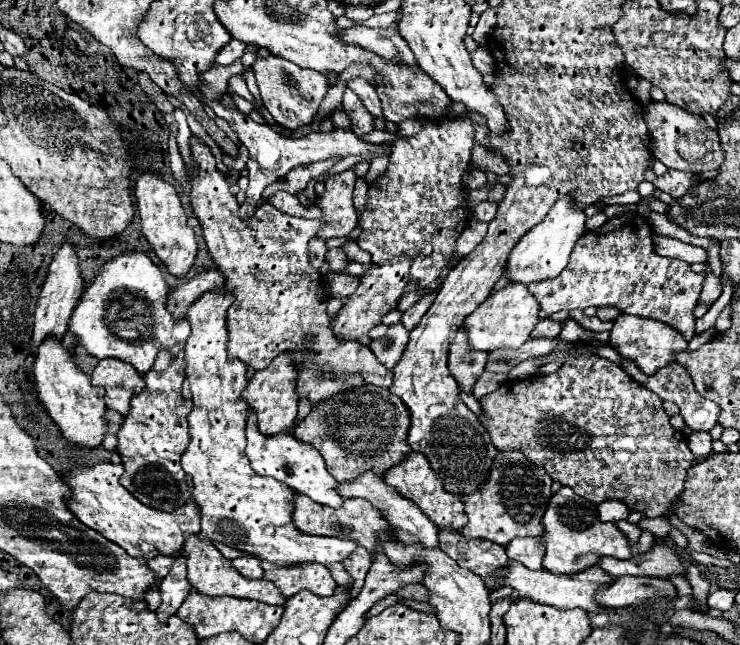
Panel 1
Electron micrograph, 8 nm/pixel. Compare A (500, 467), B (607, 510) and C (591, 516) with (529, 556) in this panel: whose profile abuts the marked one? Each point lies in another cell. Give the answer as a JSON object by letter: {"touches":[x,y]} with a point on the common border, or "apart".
{"A":{"touches":[523,537]},"B":"apart","C":{"touches":[543,552]}}

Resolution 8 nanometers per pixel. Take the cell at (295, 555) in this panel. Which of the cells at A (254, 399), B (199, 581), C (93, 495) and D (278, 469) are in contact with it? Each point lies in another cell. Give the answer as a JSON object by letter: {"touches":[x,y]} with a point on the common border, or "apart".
{"A":{"touches":[242,396]},"B":{"touches":[204,539]},"C":{"touches":[199,516]},"D":{"touches":[253,468]}}

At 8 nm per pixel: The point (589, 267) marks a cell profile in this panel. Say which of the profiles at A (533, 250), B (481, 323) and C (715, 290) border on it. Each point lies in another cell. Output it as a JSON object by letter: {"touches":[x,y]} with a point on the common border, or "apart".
{"A":{"touches":[565,265]},"B":{"touches":[535,299]},"C":{"touches":[702,286]}}

